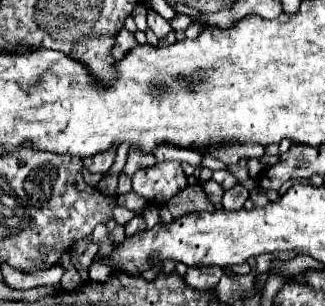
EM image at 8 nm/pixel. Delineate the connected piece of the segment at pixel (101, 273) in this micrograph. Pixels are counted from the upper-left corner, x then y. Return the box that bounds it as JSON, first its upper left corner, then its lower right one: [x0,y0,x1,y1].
[89,261,112,282]

